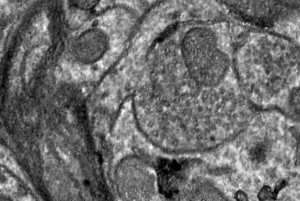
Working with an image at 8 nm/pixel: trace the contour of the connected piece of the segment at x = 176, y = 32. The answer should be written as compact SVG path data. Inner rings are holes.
M226 19L211 23L178 24L154 43L146 57L146 68L143 71L142 79L133 95L134 113L138 127L153 144L169 152L206 151L231 140L246 128L257 109L247 99L240 85L235 69L236 47L232 42L230 23Z

